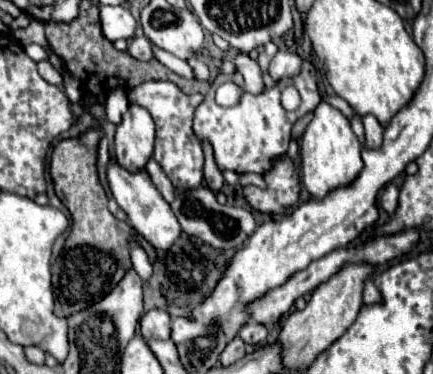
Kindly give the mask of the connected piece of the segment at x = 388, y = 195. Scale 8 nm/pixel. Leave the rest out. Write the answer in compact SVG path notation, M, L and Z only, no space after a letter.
M387 184L383 188L383 192L381 192L381 200L379 202L381 202L381 208L385 212L393 214L397 210L397 206L399 206L399 188L395 184Z

